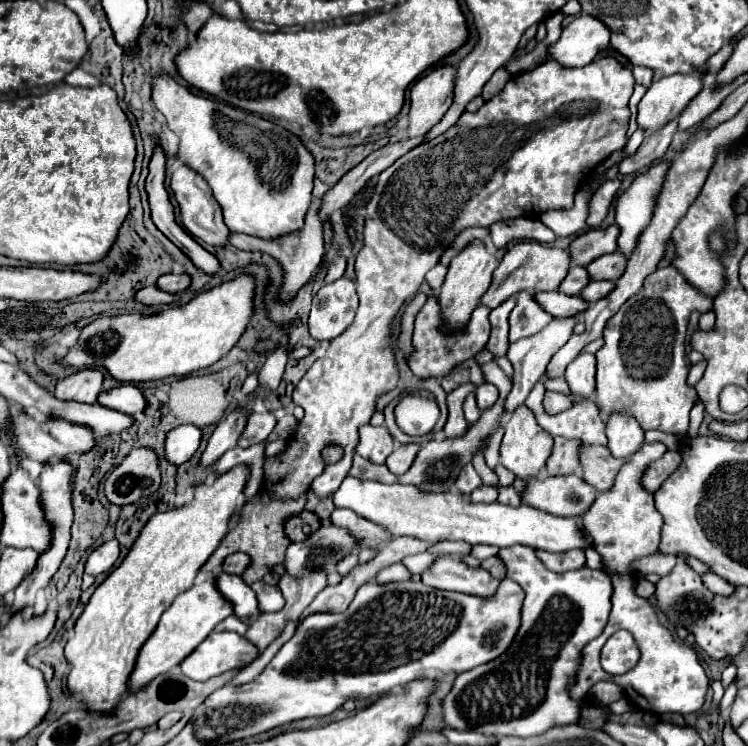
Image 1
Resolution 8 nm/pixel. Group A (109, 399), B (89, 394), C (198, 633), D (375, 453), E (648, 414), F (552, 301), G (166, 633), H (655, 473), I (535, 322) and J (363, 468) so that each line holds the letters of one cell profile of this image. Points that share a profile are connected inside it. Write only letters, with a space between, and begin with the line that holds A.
A
B
C G
D
E
F
H
I
J

